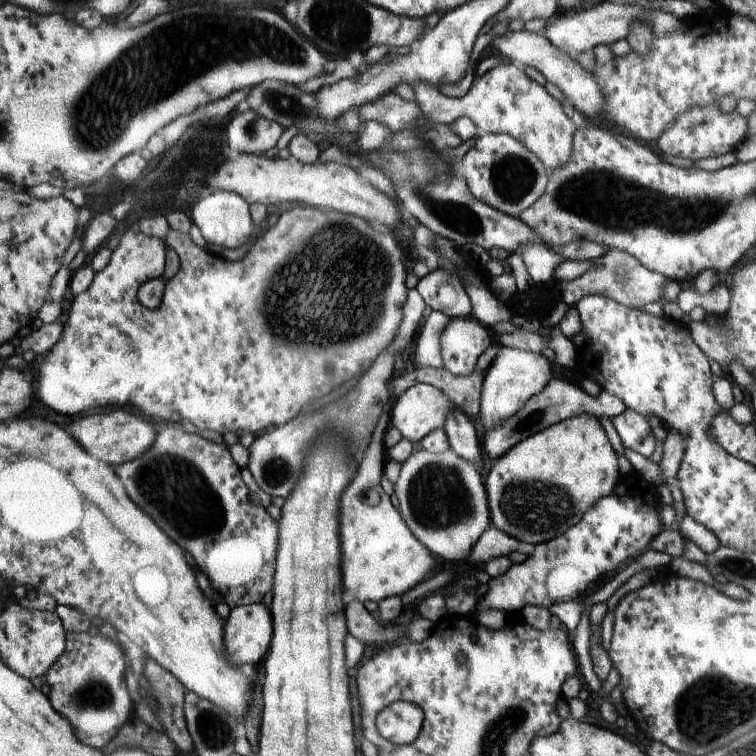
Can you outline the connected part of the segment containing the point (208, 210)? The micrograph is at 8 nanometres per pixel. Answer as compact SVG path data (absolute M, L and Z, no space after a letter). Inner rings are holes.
M214 191L205 198L198 198L188 214L191 214L192 222L200 228L202 236L208 243L226 249L243 247L250 240L254 230L255 222L250 218L247 200L235 192Z

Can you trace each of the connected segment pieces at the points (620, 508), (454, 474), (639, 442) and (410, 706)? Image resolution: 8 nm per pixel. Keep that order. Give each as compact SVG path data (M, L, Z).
M634 468L632 472L620 476L620 484L616 484L615 491L604 496L588 511L580 524L575 524L555 539L535 544L534 554L526 561L521 564L512 563L508 572L493 577L485 589L484 598L478 603L478 610L495 609L506 614L520 614L526 606L548 610L552 608L552 604L582 601L584 592L598 576L612 570L623 570L630 560L646 552L652 538L660 534L660 490L660 487L646 482Z
M416 447L401 464L394 488L400 514L410 532L443 560L466 560L474 544L491 526L482 476L476 466L462 460L452 448L436 454Z
M627 408L617 417L612 418L623 446L649 459L656 450L656 438L647 417Z
M396 701L379 712L378 729L388 740L407 745L420 734L423 718L424 712L417 704Z

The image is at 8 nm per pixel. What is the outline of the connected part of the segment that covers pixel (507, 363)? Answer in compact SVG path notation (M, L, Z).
M501 346L491 365L486 369L482 387L482 402L479 420L486 427L495 426L514 416L537 392L542 392L551 382L551 363L537 352L520 350L515 347Z

